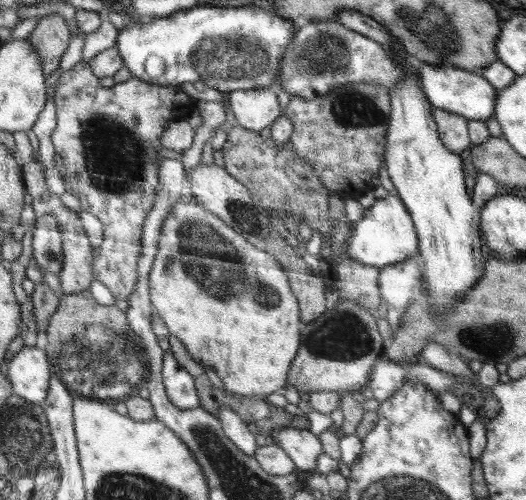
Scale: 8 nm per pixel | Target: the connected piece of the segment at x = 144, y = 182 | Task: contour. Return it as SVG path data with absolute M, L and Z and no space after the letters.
M83 61L59 78L54 95L56 128L51 133L55 150L53 165L59 171L67 192L79 199L80 211L91 212L102 224L103 241L92 252L93 278L103 282L116 299L127 300L136 292L137 280L140 280L138 268L144 246L141 233L149 212L152 212L153 200L156 200L155 188L160 187L157 176L160 176L162 160L157 158L157 152L163 145L159 136L172 121L187 120L199 102L187 96L179 85L160 86L132 77L112 88L103 88L99 81Z

